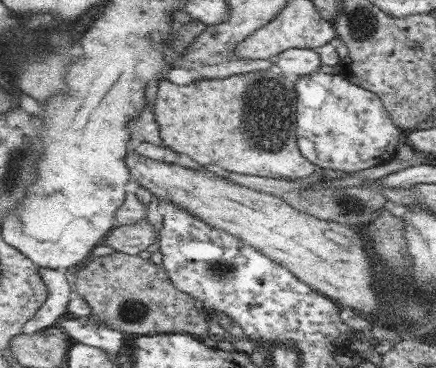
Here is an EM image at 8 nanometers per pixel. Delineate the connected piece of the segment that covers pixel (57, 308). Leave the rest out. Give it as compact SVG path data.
M40 269L45 286L48 288L47 299L29 321L23 325L23 334L32 334L46 327L51 327L57 319L67 315L69 283L64 271Z

